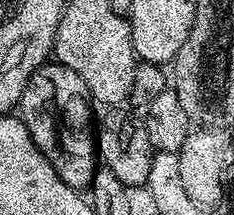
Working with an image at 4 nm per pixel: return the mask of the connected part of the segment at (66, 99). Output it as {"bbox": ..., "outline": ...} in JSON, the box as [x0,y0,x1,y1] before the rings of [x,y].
{"bbox":[17,60,96,192],"outline":[[[57,60],[47,61],[30,77],[17,105],[36,148],[56,168],[56,176],[79,192],[93,182],[96,169],[96,134],[92,128],[90,131],[90,106],[84,80]]]}

